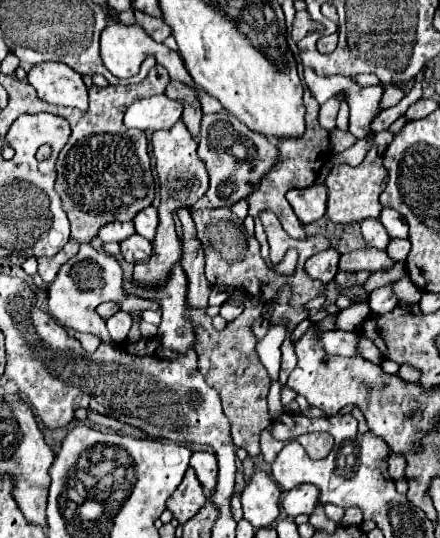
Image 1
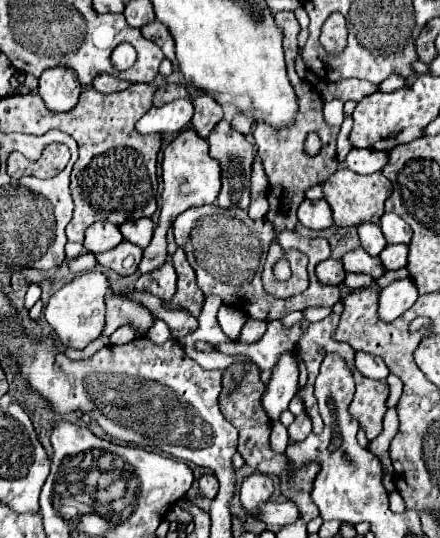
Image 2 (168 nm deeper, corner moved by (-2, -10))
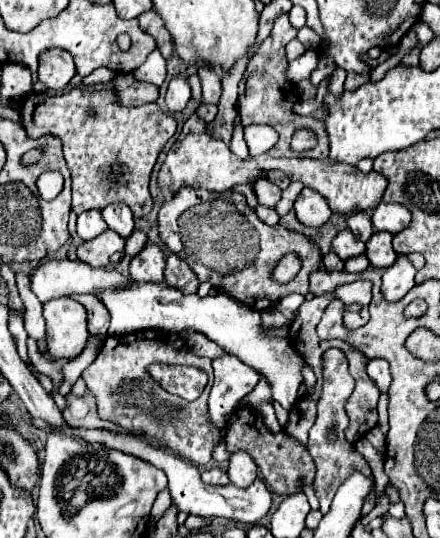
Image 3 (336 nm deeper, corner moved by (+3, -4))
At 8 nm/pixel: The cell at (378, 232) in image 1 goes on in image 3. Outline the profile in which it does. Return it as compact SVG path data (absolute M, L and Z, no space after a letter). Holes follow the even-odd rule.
M355 212L347 218L347 226L349 230L363 242L367 242L375 230L373 230L373 222L371 222L371 216L367 212Z

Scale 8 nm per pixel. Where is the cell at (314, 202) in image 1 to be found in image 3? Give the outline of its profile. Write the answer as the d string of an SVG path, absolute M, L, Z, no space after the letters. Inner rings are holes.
M303 188L295 200L295 214L301 224L317 228L329 220L331 210L327 206L327 200L319 192L311 188Z

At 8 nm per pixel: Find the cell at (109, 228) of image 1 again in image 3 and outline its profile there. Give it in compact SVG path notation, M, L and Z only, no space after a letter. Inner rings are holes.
M89 210L77 218L77 234L81 240L93 240L107 228L101 212Z

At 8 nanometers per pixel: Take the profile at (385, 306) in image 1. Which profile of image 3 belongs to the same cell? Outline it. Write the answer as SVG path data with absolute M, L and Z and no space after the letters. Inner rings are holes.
M399 256L393 266L383 272L381 294L387 302L401 300L415 286L415 268L405 256Z

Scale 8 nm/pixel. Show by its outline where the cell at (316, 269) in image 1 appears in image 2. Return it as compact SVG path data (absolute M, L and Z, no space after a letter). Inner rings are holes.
M328 258L326 262L320 262L318 266L316 266L316 274L318 274L318 278L322 280L322 284L340 284L340 282L344 282L344 268L342 268L342 262L340 260L332 260L332 258Z

